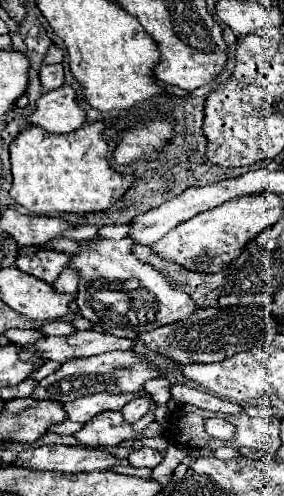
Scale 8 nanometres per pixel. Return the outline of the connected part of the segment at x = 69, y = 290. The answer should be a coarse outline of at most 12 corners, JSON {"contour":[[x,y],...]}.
{"contour":[[65,268],[55,280],[55,292],[75,294],[79,276]]}

